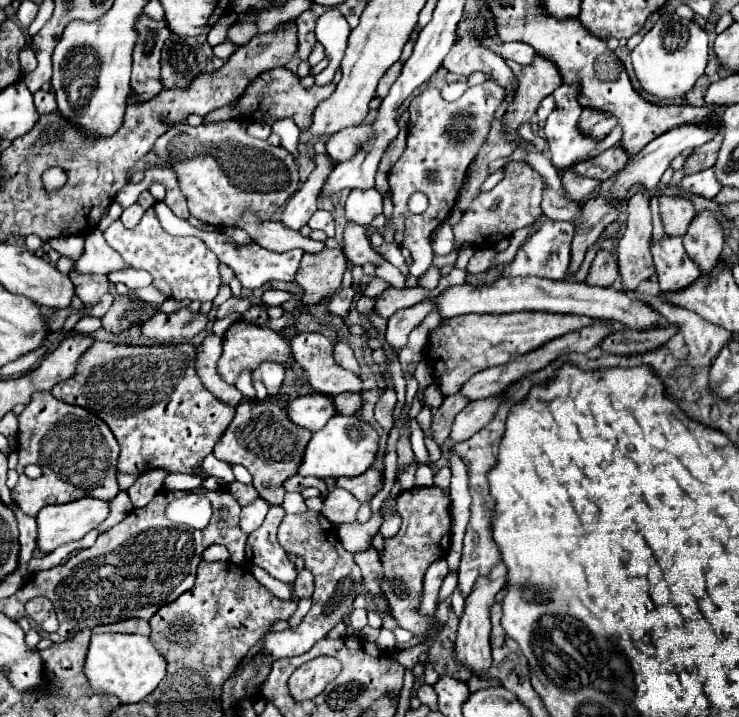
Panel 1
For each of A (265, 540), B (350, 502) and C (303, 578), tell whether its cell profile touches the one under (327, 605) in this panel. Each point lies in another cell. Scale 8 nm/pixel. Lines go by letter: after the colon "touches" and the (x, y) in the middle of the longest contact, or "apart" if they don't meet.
A: touches (277, 536)
B: touches (327, 519)
C: touches (313, 581)

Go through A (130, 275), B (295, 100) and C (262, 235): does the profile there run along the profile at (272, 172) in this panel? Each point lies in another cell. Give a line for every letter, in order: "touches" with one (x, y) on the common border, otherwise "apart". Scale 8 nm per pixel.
A: apart
B: touches (224, 121)
C: touches (254, 218)

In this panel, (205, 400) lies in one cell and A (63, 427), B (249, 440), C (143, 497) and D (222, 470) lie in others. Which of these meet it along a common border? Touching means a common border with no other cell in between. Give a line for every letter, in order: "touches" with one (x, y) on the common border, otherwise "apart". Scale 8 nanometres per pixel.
A: touches (98, 417)
B: touches (223, 430)
C: touches (155, 469)
D: touches (200, 462)

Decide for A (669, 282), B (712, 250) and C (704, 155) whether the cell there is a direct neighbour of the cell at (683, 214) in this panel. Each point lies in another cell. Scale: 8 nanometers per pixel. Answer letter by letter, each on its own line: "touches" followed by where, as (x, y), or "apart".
A: touches (674, 235)
B: touches (688, 225)
C: apart

